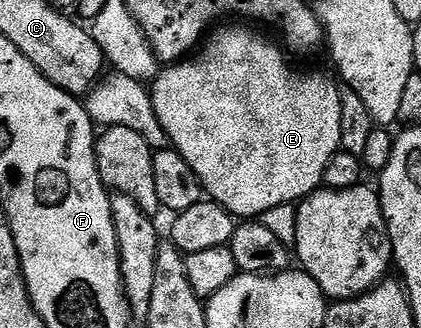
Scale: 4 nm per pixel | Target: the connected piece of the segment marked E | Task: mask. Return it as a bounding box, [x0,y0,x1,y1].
[152,27,343,218]

